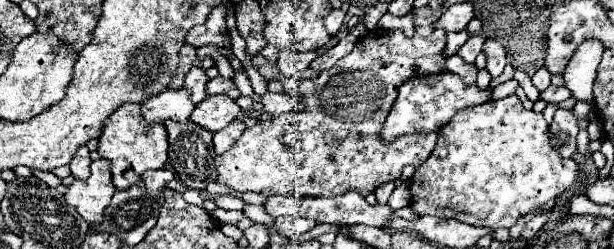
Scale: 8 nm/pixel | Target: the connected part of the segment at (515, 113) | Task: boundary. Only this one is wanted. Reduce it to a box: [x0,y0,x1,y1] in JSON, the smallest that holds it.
[410,94,578,228]

